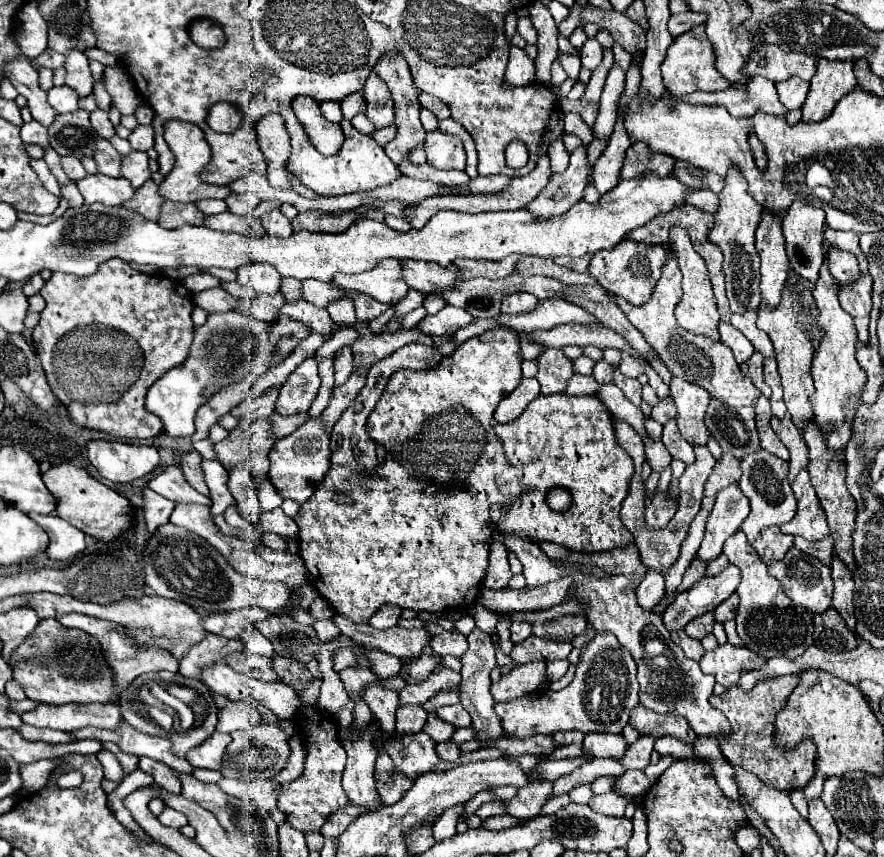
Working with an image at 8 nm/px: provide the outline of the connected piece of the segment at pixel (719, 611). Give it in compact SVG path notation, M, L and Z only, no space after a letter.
M732 593L724 603L720 603L720 605L714 609L714 617L716 617L718 623L724 623L724 621L728 621L728 619L734 619L736 609L738 609L738 595Z

